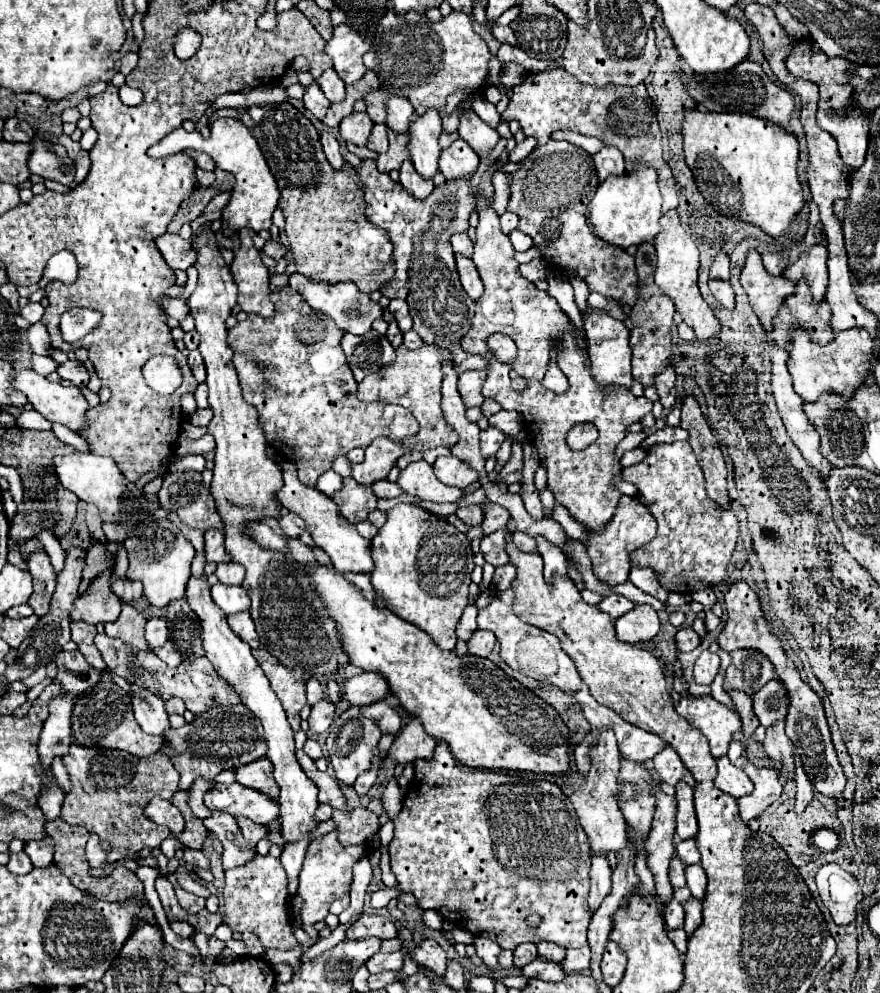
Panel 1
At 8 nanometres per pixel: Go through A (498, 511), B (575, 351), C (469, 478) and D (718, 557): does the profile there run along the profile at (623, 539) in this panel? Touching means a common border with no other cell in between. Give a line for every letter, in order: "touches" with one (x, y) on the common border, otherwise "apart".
A: apart
B: touches (606, 521)
C: apart
D: touches (655, 532)

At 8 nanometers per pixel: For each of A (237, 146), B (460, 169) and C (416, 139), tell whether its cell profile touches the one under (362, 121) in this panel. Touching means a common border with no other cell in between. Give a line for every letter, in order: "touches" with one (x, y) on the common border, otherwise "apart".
A: apart
B: apart
C: apart

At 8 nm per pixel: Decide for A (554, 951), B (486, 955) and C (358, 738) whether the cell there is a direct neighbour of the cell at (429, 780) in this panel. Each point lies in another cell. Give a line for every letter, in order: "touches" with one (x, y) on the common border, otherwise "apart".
A: touches (553, 943)
B: touches (490, 939)
C: apart

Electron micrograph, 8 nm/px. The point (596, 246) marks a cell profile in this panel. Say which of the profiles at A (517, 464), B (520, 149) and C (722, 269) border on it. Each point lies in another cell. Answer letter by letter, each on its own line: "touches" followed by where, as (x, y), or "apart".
A: apart
B: touches (529, 153)
C: apart

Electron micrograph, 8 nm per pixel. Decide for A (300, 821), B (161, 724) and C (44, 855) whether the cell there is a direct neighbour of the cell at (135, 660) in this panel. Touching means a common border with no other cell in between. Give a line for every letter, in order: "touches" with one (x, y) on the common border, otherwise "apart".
A: touches (222, 677)
B: touches (149, 689)
C: apart

